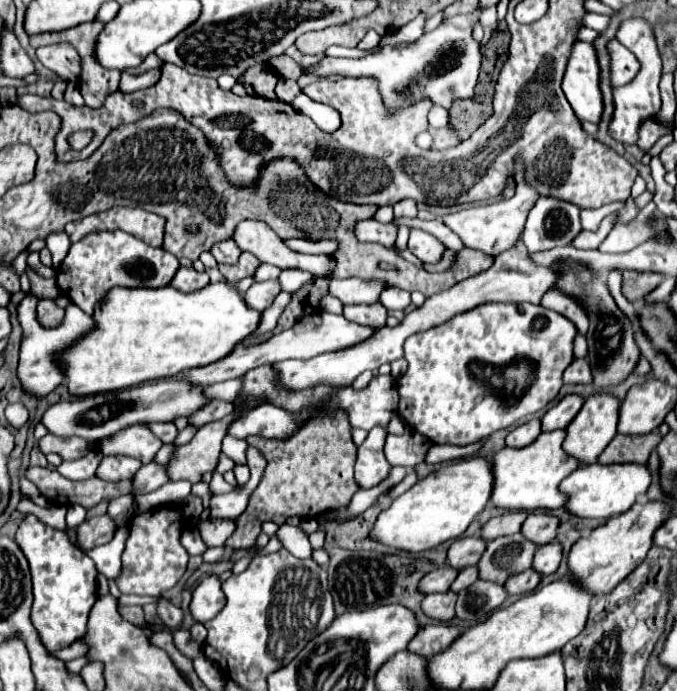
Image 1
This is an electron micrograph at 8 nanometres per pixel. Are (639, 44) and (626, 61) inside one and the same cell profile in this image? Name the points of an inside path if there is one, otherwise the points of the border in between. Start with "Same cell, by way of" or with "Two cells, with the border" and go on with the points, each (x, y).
Two cells, with the border (613, 89), (628, 85), (640, 71), (640, 63), (637, 56), (616, 38)

